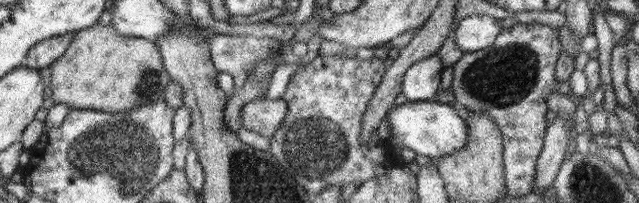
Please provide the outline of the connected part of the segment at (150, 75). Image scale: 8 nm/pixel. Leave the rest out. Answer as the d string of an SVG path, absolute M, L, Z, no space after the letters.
M98 22L88 28L74 31L74 38L66 52L49 66L51 85L50 95L54 104L66 104L70 110L94 110L108 113L126 113L140 106L156 104L163 100L170 75L161 62L158 46L152 41L132 36L120 36L112 24Z

